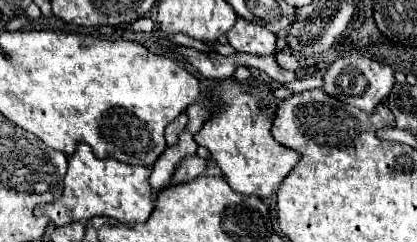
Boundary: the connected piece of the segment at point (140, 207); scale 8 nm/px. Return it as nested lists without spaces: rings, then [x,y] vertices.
[[[79,144],[75,154],[69,156],[69,170],[63,180],[63,196],[51,204],[39,206],[35,214],[47,216],[55,226],[87,222],[93,216],[109,216],[127,224],[143,222],[153,212],[153,192],[149,186],[149,174],[151,170],[143,166],[127,166],[113,158],[99,160],[93,156],[87,144]]]

